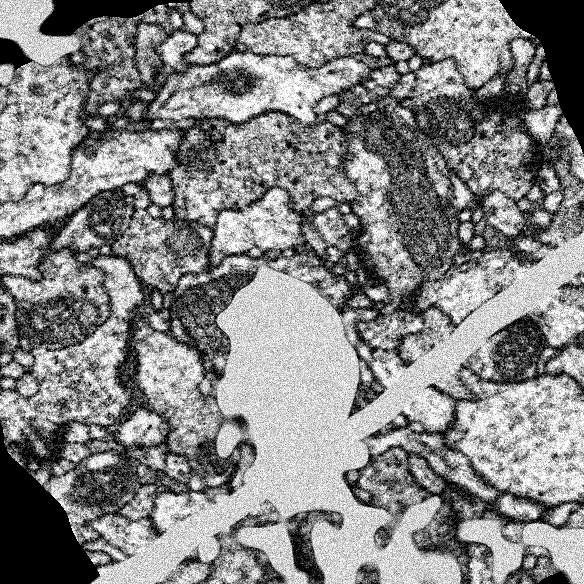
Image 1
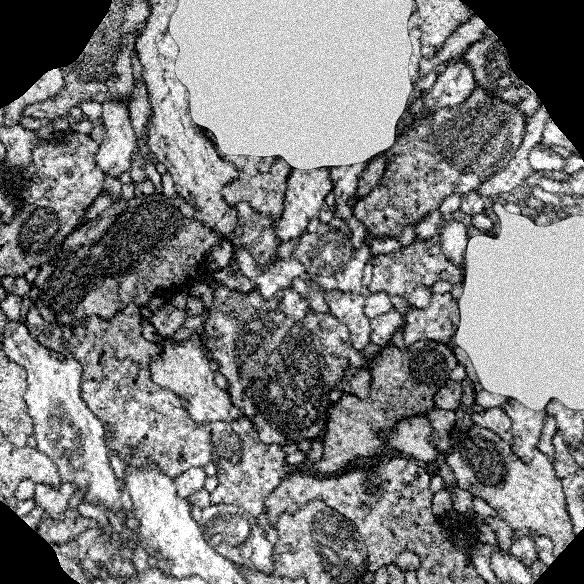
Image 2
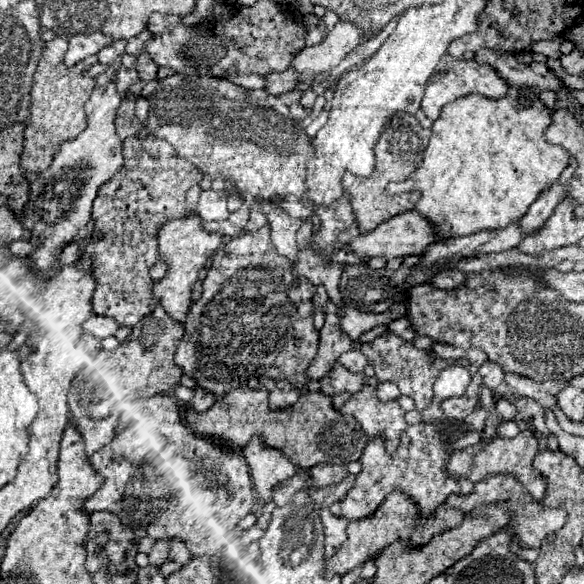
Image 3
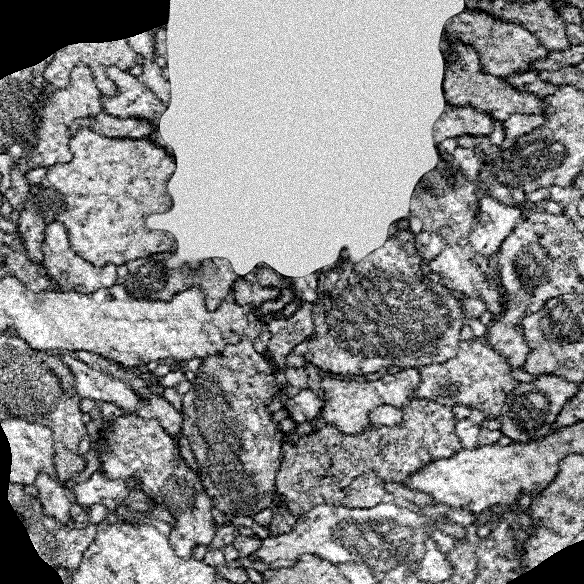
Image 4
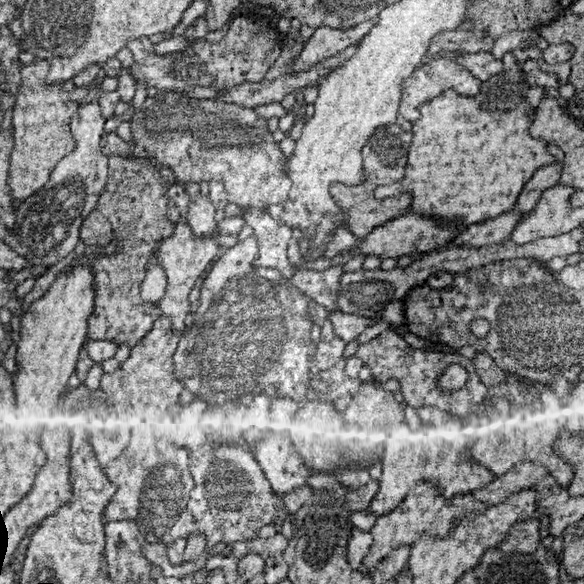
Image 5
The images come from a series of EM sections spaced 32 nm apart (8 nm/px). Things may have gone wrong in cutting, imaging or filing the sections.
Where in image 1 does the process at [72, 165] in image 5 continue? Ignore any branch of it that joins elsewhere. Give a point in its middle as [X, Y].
[244, 85]

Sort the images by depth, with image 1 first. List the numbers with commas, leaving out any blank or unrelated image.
1, 2, 3, 4, 5

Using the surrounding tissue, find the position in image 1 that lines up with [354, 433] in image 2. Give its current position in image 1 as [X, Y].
[167, 368]

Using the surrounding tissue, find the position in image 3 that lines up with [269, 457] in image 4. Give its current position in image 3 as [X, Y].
[189, 147]

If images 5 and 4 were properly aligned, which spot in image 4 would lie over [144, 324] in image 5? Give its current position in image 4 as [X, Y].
[423, 404]

